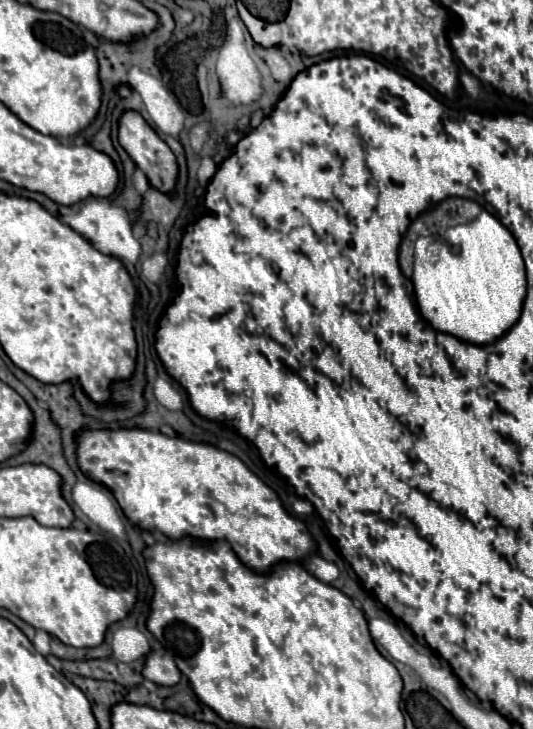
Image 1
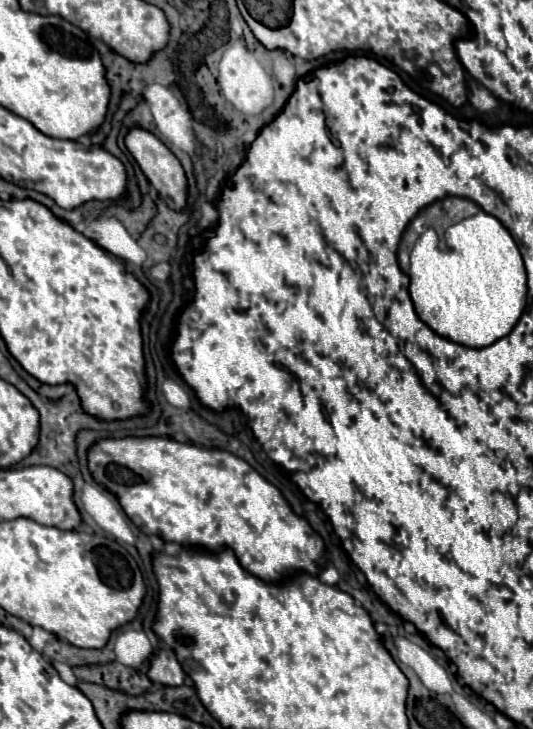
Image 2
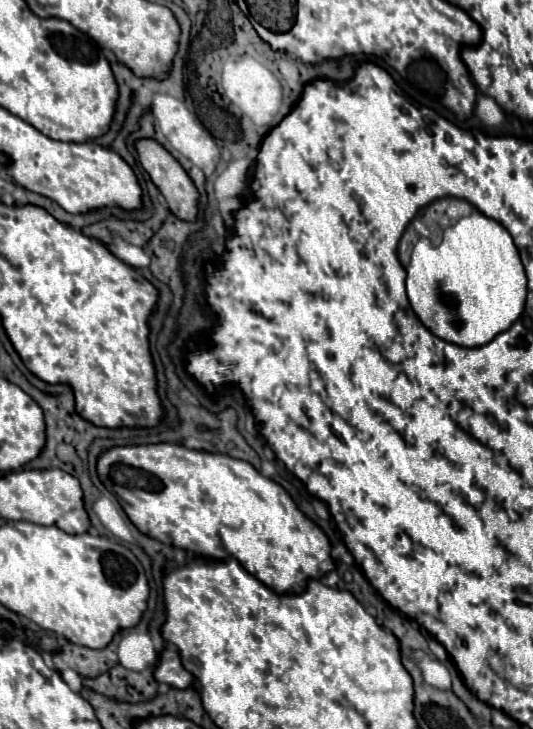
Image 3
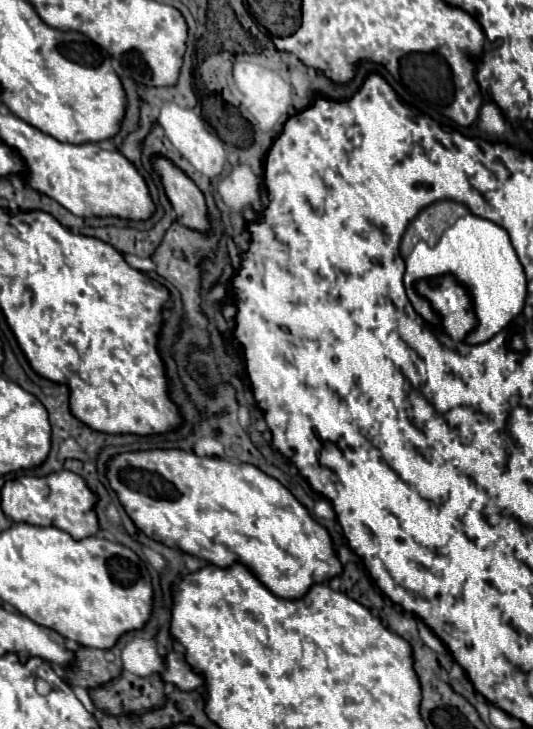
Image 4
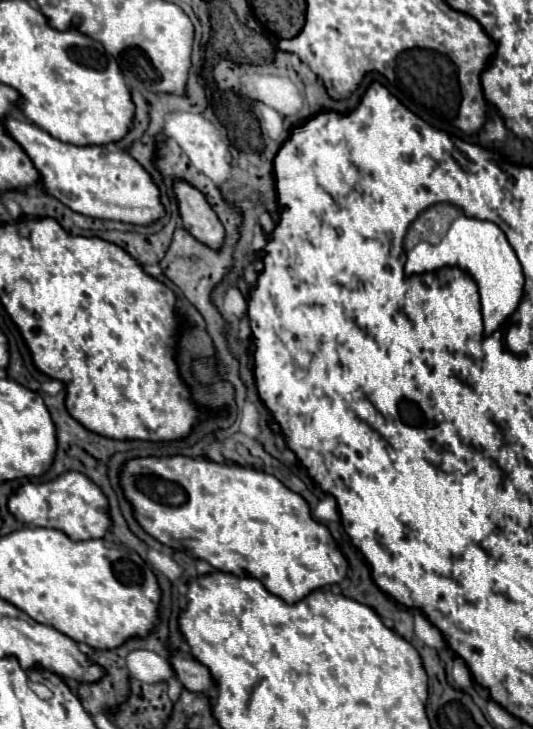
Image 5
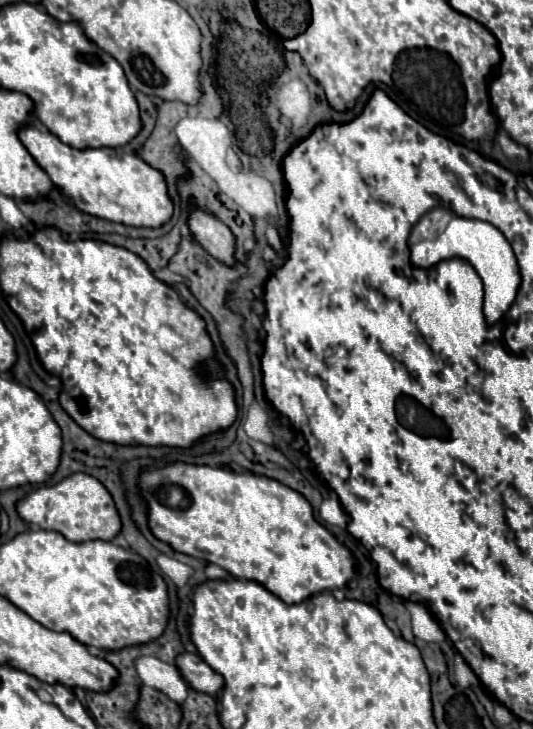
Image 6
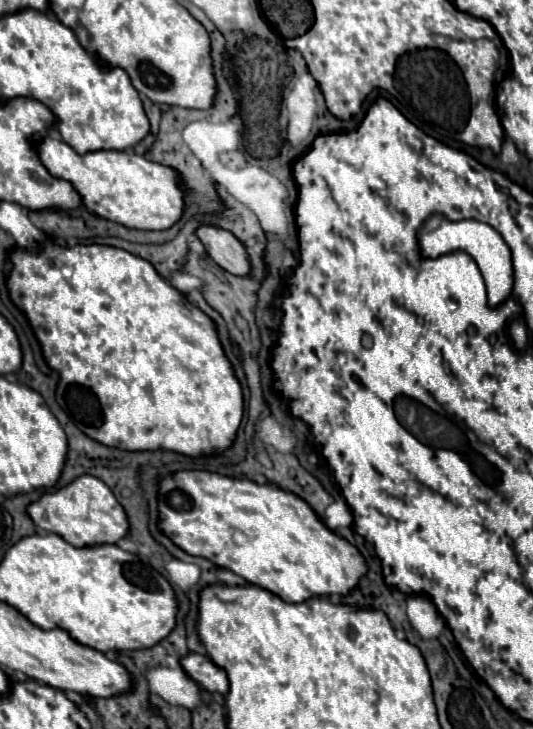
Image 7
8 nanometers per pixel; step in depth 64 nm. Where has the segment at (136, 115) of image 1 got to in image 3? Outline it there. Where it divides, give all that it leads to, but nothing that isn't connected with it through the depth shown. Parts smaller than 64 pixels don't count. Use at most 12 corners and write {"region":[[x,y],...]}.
{"region":[[138,138],[140,164],[180,220],[196,218],[198,192],[154,138]]}

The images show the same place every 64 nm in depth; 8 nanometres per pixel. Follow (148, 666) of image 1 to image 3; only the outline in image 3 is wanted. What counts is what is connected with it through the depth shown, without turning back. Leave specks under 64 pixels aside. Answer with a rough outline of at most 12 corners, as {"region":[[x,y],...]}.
{"region":[[164,648],[154,678],[186,688],[192,674],[180,664],[174,648]]}

